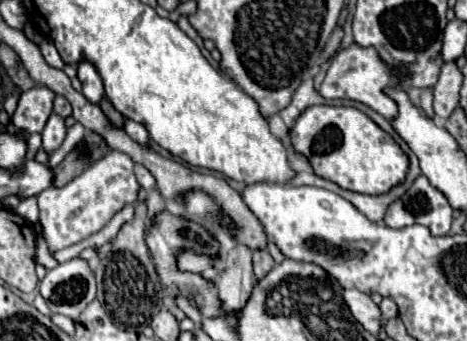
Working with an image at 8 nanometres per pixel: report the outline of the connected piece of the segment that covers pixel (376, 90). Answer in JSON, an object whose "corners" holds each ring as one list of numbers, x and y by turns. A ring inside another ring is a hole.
{"corners":[[353,43,349,49,343,49,333,59,333,63,319,87,319,95,325,99,353,99,353,101,369,105,373,111,381,113,385,119,393,119,393,115,397,115,397,105,393,103,393,99,389,99,383,93,383,87,387,87,387,85,397,85,393,69,387,67,385,63,381,63,381,59,377,57,377,51,373,51,373,47,357,47]]}

